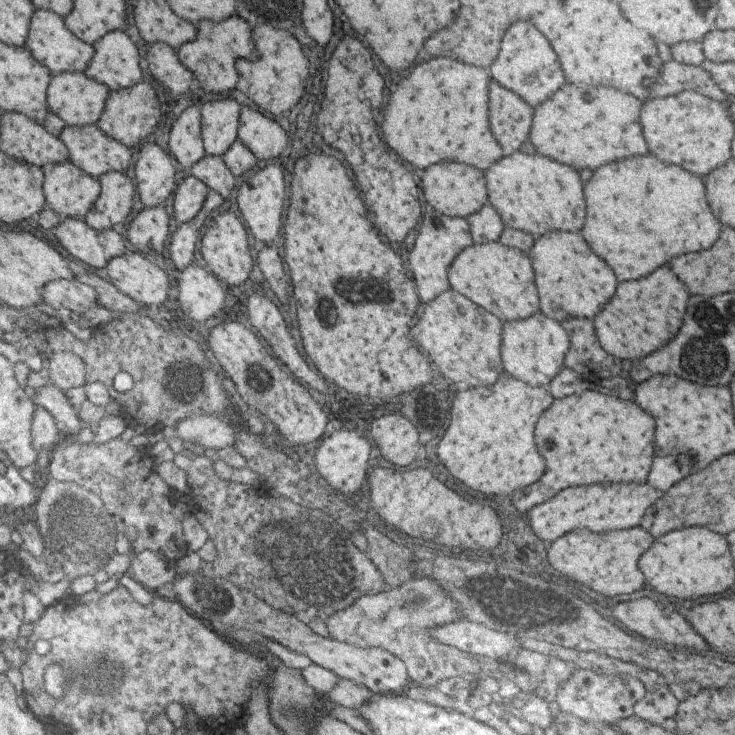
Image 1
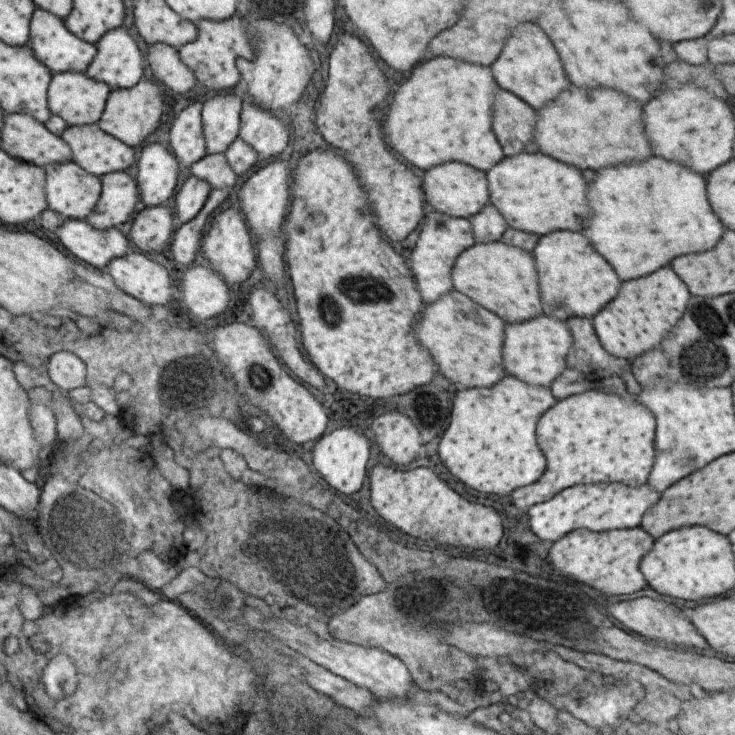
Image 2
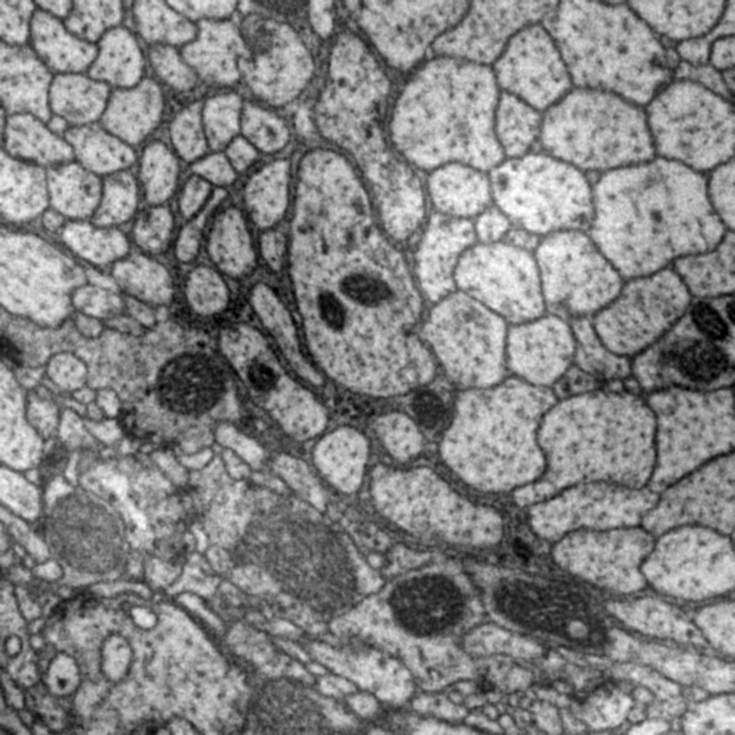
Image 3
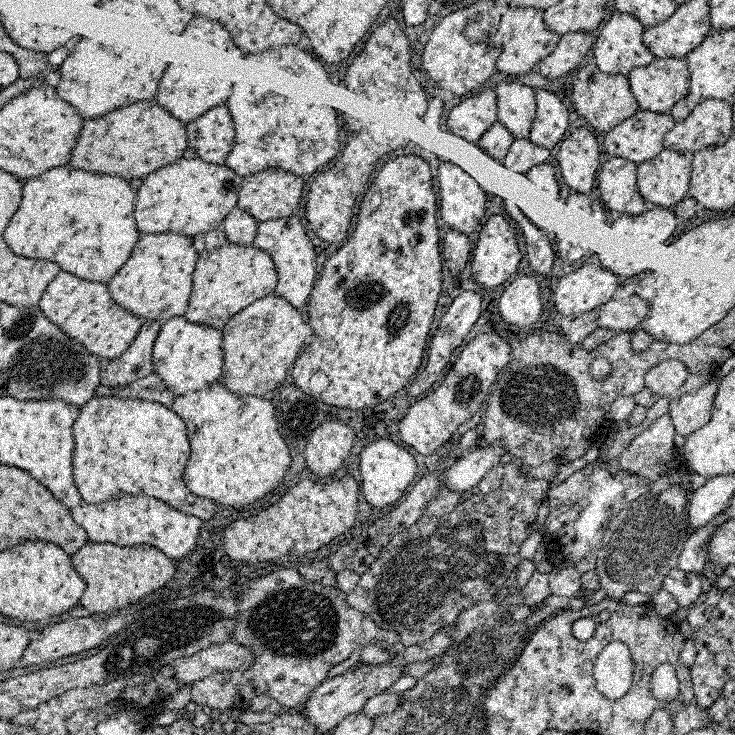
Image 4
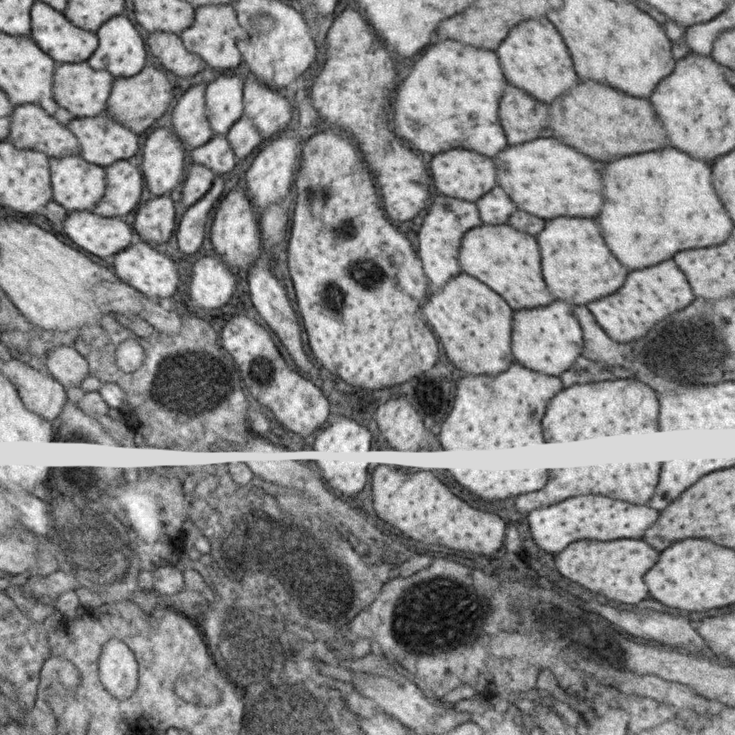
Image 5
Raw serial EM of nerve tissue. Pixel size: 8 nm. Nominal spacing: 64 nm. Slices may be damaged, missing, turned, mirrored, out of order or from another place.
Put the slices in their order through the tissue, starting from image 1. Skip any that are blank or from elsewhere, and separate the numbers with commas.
1, 2, 3, 4, 5

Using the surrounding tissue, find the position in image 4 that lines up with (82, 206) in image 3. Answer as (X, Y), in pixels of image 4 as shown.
(657, 193)

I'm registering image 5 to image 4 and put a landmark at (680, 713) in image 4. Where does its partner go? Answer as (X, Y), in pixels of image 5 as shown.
(50, 708)

